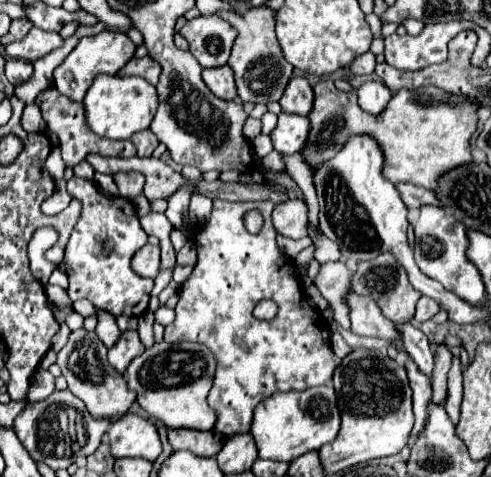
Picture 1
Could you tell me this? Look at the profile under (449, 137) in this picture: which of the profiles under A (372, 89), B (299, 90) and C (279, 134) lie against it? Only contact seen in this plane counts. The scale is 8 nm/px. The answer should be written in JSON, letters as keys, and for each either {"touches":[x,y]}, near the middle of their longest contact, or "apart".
{"A":{"touches":[366,110]},"B":{"touches":[313,101]},"C":{"touches":[308,133]}}

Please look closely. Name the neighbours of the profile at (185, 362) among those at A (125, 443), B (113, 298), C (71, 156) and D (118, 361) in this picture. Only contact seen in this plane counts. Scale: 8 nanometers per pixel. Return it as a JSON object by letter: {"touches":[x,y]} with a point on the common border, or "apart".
{"A":{"touches":[151,418]},"B":"apart","C":"apart","D":{"touches":[134,358]}}

